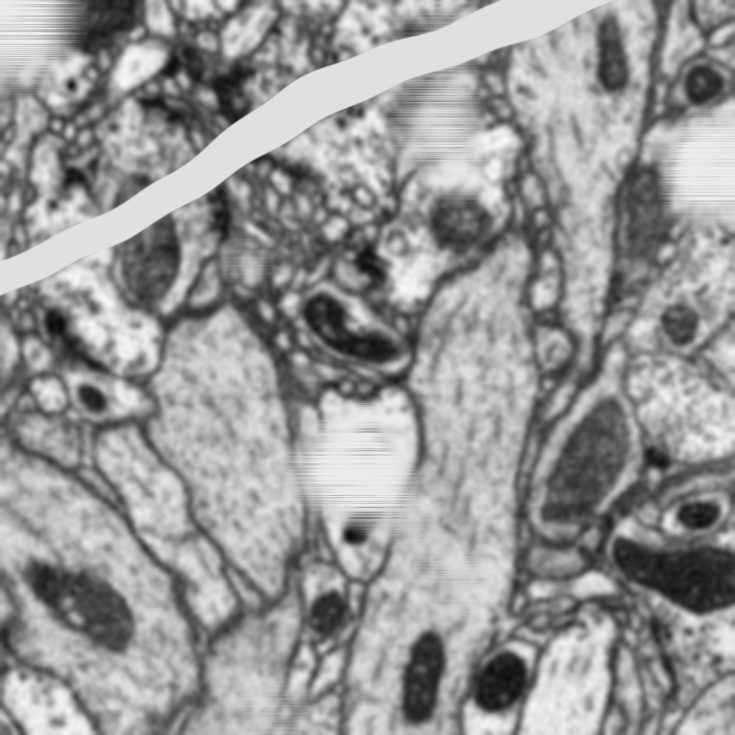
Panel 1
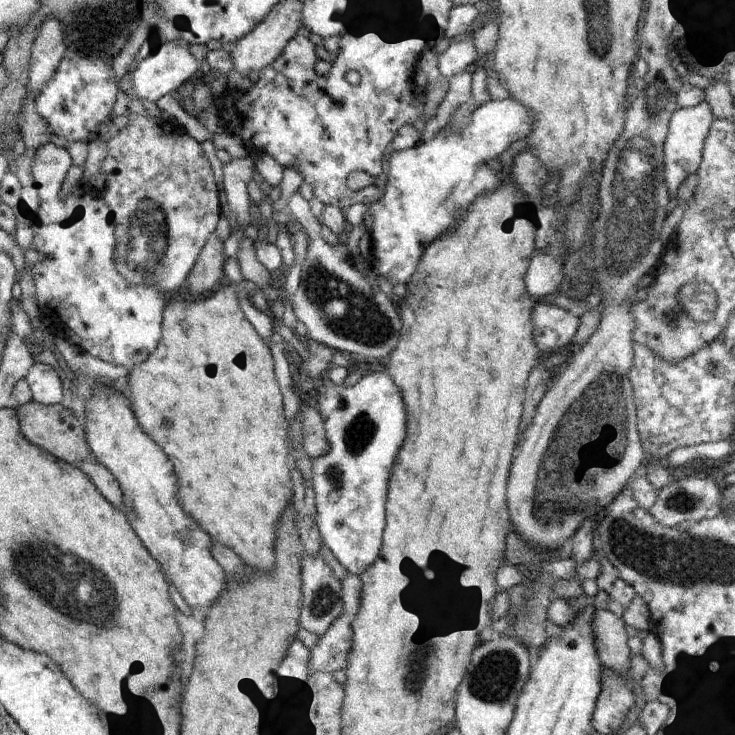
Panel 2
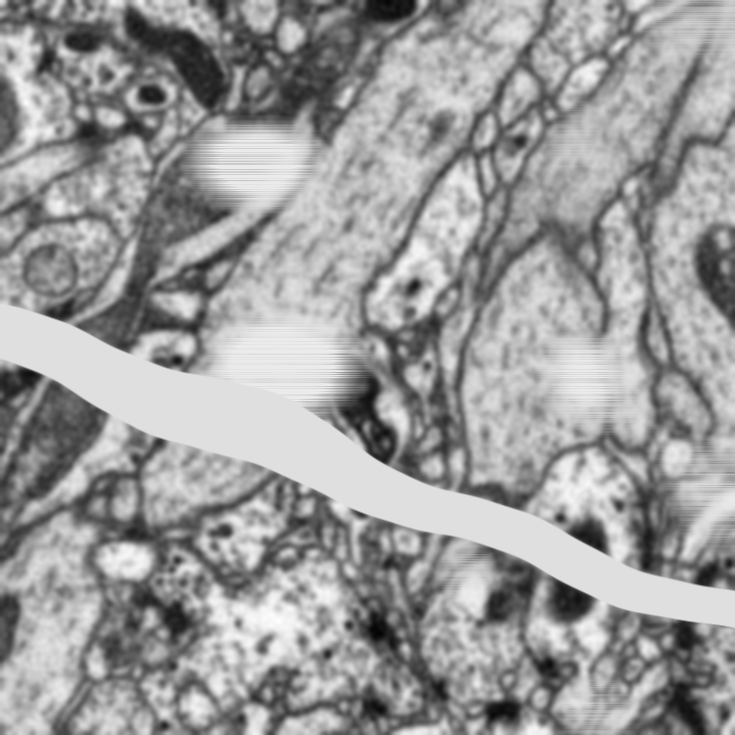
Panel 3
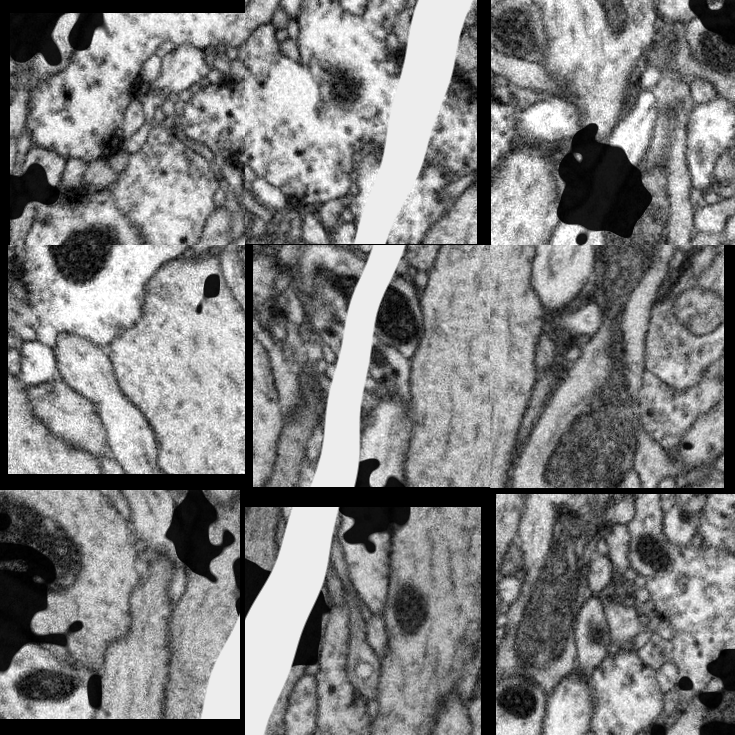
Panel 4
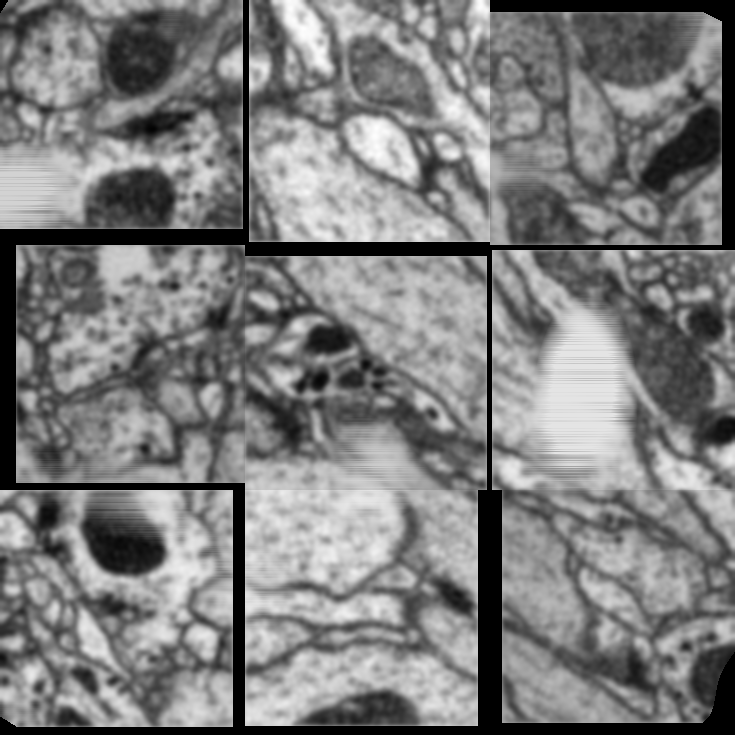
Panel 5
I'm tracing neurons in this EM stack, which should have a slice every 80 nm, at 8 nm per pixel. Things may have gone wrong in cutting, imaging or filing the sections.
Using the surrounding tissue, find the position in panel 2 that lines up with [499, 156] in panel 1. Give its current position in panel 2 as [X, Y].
[488, 135]

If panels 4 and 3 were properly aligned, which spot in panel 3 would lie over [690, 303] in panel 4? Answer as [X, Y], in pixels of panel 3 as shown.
[58, 277]

